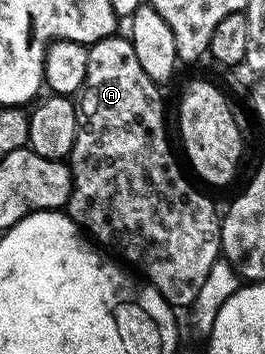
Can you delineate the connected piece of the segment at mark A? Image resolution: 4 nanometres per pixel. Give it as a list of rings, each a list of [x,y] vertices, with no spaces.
[[[122,34],[106,36],[90,45],[87,53],[89,54],[89,70],[85,74],[83,90],[77,96],[77,138],[73,142],[73,150],[69,157],[71,196],[67,200],[65,211],[92,241],[98,242],[104,249],[112,248],[113,251],[120,252],[136,268],[134,271],[146,283],[154,286],[161,294],[161,298],[165,298],[165,302],[172,308],[176,310],[190,309],[191,303],[194,302],[197,293],[201,290],[201,285],[205,283],[206,276],[209,275],[209,266],[213,266],[213,262],[220,259],[221,256],[220,209],[215,209],[214,202],[205,193],[198,192],[187,181],[188,173],[186,171],[183,173],[179,169],[179,164],[175,161],[174,154],[171,153],[171,140],[167,137],[167,116],[163,113],[163,96],[159,93],[162,92],[160,85],[156,84],[153,78],[149,78],[149,74],[145,74],[145,70],[141,67],[141,62],[137,62],[137,50],[133,50],[133,42]]]

